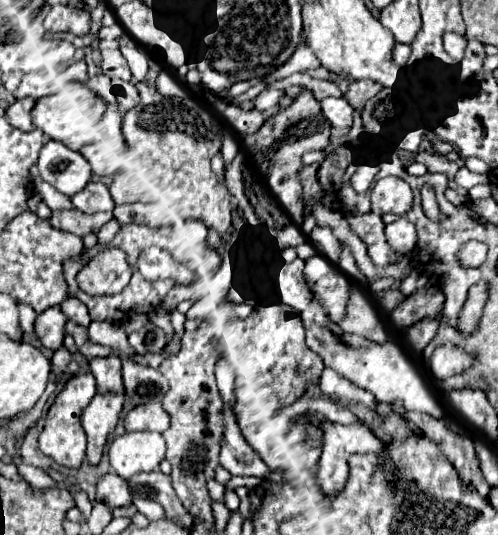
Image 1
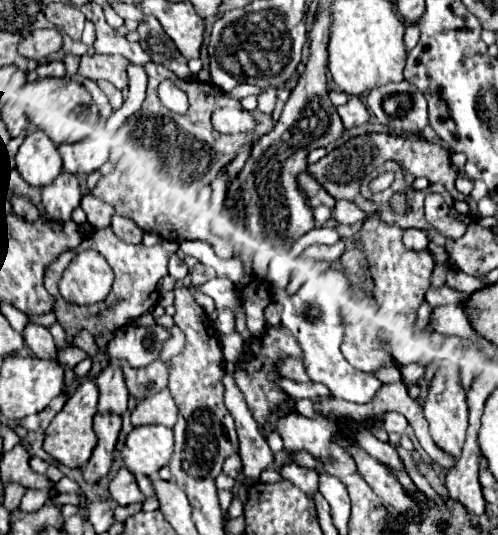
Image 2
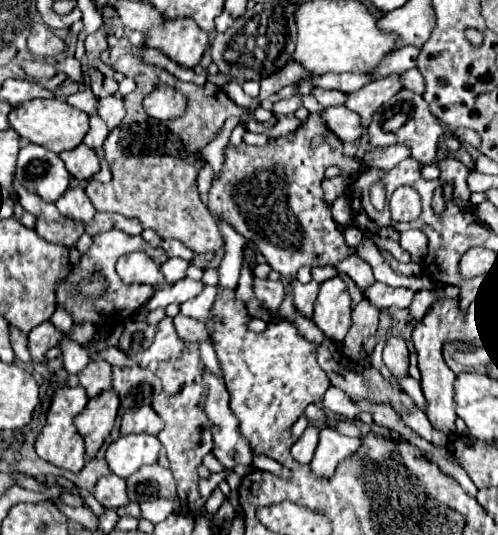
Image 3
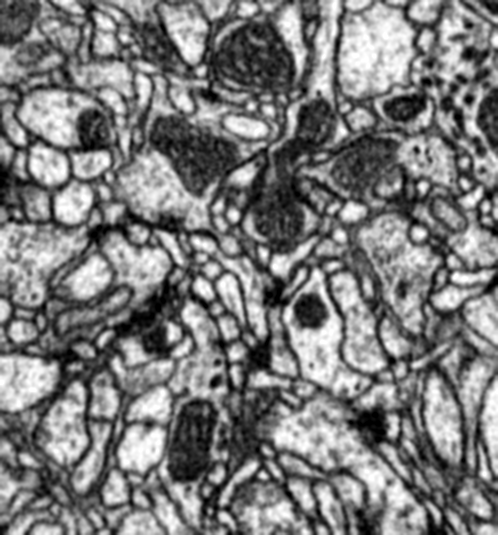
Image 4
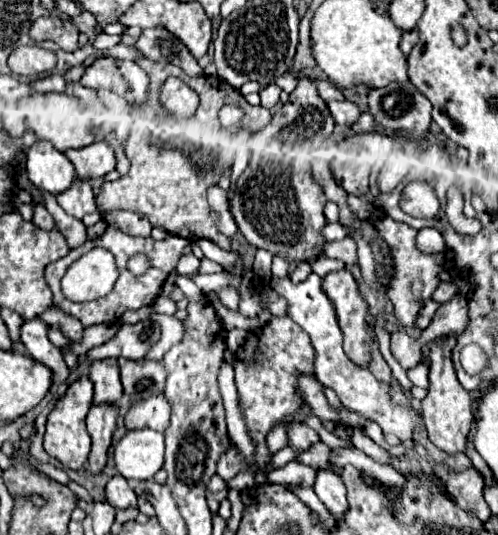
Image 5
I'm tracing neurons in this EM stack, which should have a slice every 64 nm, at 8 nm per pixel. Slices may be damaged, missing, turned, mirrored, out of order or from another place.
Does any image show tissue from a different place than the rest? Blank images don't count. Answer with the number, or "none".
none

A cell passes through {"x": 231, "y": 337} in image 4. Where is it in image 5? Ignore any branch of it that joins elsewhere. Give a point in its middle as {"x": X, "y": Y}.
{"x": 230, "y": 297}

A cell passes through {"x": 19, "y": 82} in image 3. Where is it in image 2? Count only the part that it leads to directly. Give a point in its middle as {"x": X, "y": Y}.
{"x": 6, "y": 79}

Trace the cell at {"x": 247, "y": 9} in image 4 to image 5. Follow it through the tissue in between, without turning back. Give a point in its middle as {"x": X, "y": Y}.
{"x": 237, "y": 0}

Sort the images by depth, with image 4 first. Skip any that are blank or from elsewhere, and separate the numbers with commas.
4, 2, 5, 1, 3

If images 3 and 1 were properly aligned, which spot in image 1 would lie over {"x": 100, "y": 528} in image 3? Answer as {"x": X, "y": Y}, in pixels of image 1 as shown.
{"x": 97, "y": 528}

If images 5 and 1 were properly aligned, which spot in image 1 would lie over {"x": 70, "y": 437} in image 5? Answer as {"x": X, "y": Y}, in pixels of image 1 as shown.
{"x": 67, "y": 435}

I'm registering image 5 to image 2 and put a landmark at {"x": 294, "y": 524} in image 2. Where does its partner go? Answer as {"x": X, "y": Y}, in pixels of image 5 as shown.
{"x": 286, "y": 530}

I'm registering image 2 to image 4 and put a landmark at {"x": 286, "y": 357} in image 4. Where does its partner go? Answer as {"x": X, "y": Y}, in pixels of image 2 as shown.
{"x": 289, "y": 358}

